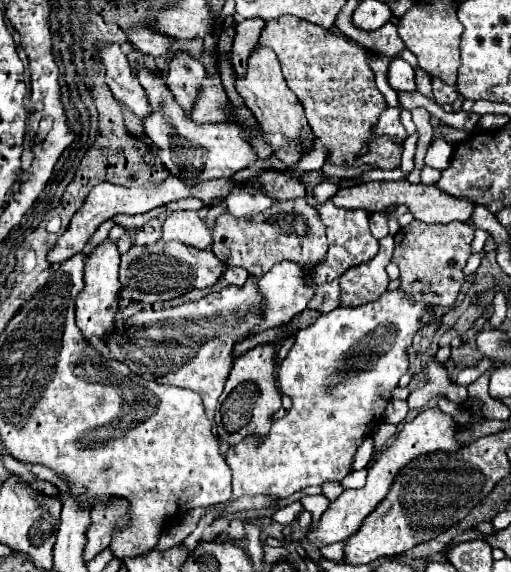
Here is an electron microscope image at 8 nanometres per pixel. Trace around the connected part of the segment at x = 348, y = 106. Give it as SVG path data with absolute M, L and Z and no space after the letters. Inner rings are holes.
M296 16L266 20L266 28L262 30L258 44L276 52L286 84L300 98L310 128L330 150L330 162L340 166L376 164L382 170L400 166L402 148L386 136L370 136L370 128L376 124L380 112L384 112L386 100L374 84L374 72L368 66L364 48L348 42L346 38L334 36L326 28L316 28L316 24L308 24L308 20L300 20ZM368 138L370 152L358 156Z

